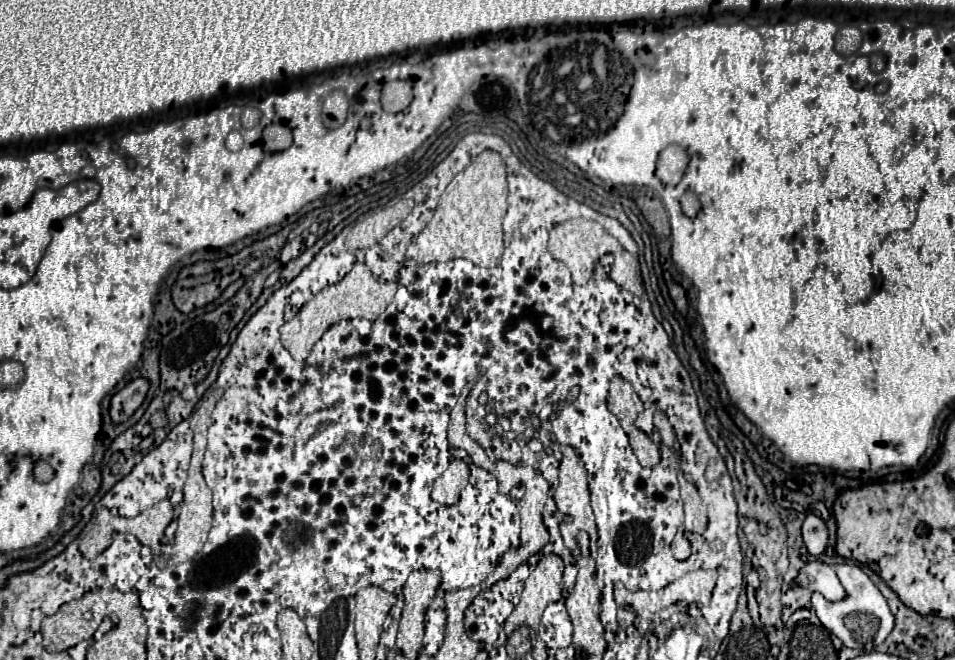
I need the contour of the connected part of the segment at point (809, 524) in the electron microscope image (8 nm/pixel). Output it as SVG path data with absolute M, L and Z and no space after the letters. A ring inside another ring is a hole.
M809 512L803 522L803 542L809 554L823 554L829 542L829 530L826 522Z

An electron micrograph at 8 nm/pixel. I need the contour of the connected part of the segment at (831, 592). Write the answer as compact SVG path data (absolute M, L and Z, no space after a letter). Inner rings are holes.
M813 560L813 562L807 562L801 570L799 570L799 576L797 576L797 582L801 586L807 586L809 590L813 592L821 592L827 600L831 602L837 602L837 600L843 600L847 598L835 570L821 562L821 560Z

